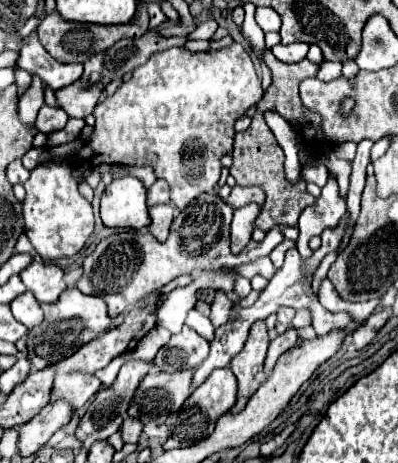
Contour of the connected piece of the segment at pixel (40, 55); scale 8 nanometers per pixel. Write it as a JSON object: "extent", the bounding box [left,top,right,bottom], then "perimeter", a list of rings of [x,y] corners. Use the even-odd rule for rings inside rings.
{"extent":[17,37,83,91],"perimeter":[[[27,37],[25,47],[19,53],[17,65],[21,69],[25,69],[31,75],[37,75],[45,87],[51,87],[53,91],[71,85],[73,81],[77,81],[83,73],[83,65],[81,63],[59,63],[55,61],[37,41],[37,37]]]}

